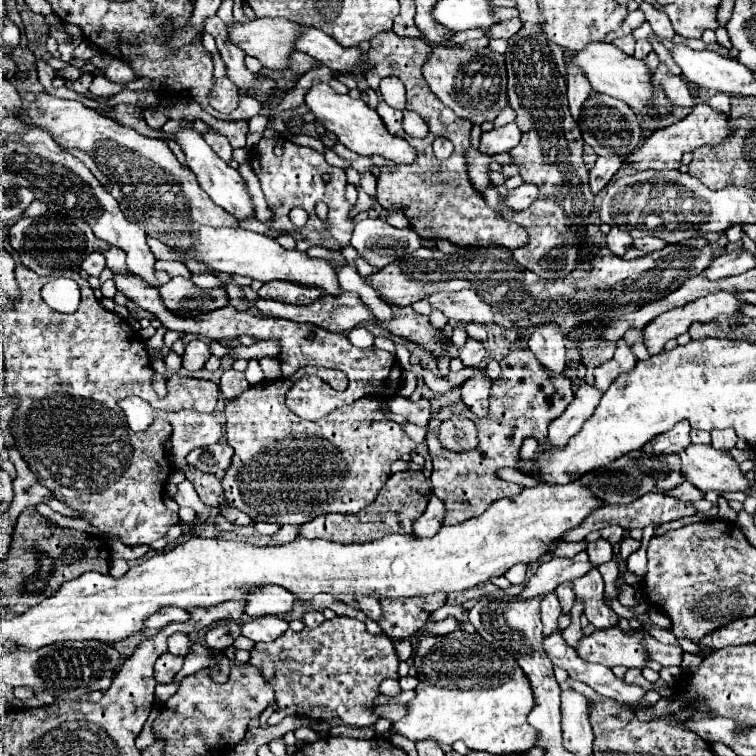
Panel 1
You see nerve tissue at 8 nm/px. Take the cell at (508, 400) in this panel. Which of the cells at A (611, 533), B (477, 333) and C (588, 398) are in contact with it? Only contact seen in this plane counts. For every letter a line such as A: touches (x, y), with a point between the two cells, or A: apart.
A: apart
B: apart
C: touches (558, 416)

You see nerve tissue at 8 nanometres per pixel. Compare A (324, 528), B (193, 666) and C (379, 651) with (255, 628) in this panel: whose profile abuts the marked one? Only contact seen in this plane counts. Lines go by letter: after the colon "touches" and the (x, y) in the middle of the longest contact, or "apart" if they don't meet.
A: apart
B: apart
C: touches (271, 640)

